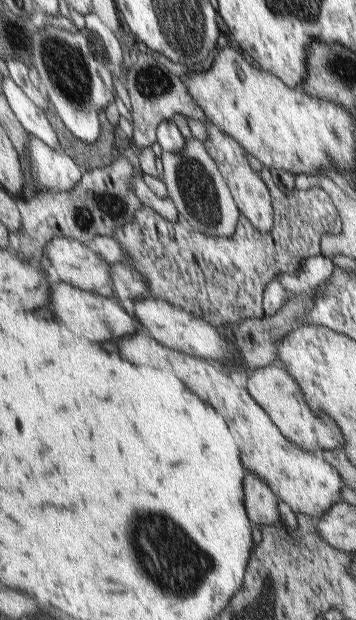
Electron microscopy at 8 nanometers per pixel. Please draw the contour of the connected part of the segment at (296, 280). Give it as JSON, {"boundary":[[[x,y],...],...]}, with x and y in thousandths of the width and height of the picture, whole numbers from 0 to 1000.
{"boundary":[[[902,410],[848,419],[843,435],[826,444],[787,442],[775,445],[775,452],[803,465],[815,476],[860,474],[860,471],[885,471],[893,461],[916,458],[938,432],[944,427],[933,418]]]}

